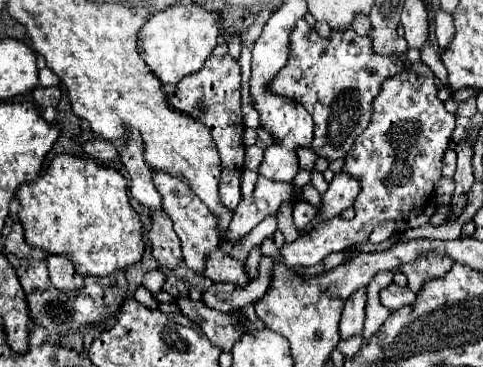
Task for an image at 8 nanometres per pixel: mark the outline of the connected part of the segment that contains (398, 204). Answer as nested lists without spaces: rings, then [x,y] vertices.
[[[411,63],[409,67],[403,67],[401,73],[385,79],[381,83],[379,95],[373,99],[373,115],[369,127],[355,139],[351,151],[345,157],[345,165],[341,167],[343,173],[355,177],[361,185],[359,195],[355,197],[355,211],[357,215],[351,221],[343,221],[341,217],[333,217],[329,221],[323,221],[317,225],[311,233],[301,235],[297,241],[283,245],[281,255],[289,267],[315,267],[321,263],[329,253],[343,251],[349,245],[357,243],[367,243],[371,231],[381,225],[383,221],[393,221],[409,213],[411,209],[425,205],[435,189],[435,183],[441,179],[441,161],[443,153],[449,147],[451,133],[455,127],[455,117],[447,113],[445,105],[437,97],[437,85],[435,85],[435,75],[433,71],[423,63]]]

